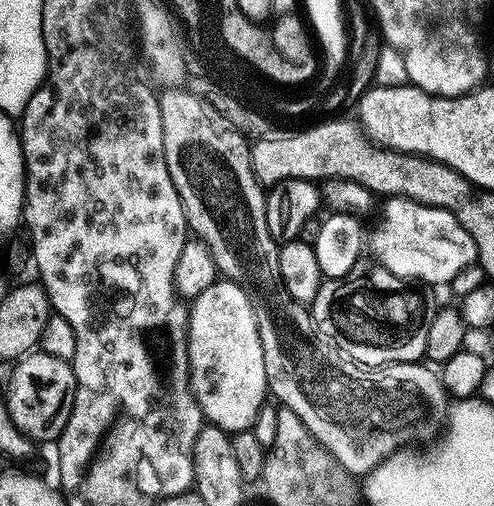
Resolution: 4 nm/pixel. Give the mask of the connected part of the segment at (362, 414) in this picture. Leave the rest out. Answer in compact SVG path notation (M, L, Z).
M165 91L160 94L159 100L163 155L171 183L175 183L175 191L183 203L185 224L188 232L208 249L211 259L217 264L218 274L226 281L234 281L249 297L259 331L259 343L263 347L268 392L272 396L274 393L284 408L295 411L322 449L349 473L370 473L380 461L413 443L409 441L424 433L433 433L437 428L438 432L446 424L451 401L436 368L415 361L360 365L320 329L306 306L291 299L279 275L279 242L271 239L271 231L267 231L266 190L253 170L249 158L251 145L246 134L230 126L202 97L184 91Z

